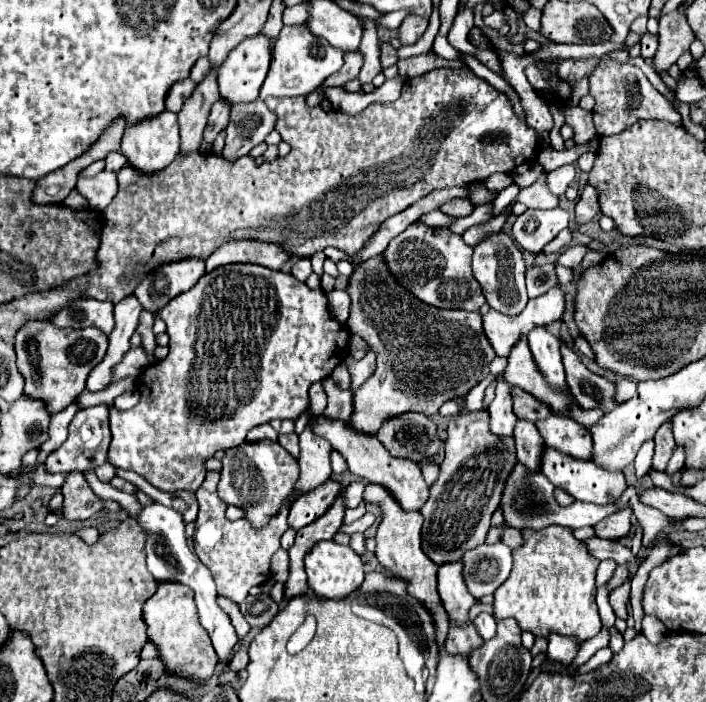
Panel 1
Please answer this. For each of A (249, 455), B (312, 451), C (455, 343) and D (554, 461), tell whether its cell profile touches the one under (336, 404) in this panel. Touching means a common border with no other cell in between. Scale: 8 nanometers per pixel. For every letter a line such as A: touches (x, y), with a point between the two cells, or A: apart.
A: apart
B: apart
C: touches (352, 407)
D: apart

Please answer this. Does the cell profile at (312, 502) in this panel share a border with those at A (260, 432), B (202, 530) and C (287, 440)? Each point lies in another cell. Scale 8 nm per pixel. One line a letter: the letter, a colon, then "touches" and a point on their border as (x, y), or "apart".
A: apart
B: touches (288, 513)
C: apart

